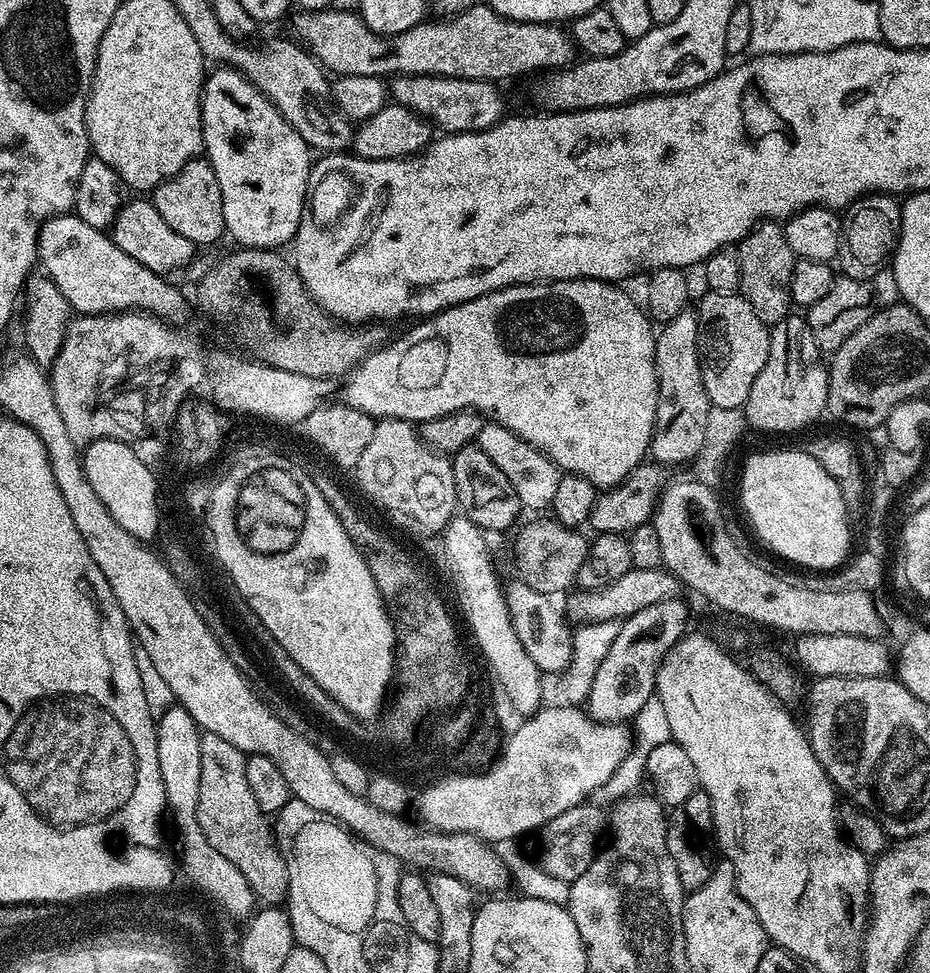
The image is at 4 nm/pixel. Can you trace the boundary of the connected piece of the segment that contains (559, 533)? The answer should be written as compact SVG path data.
M536 520L524 528L520 541L516 544L516 564L520 567L523 583L528 584L533 592L540 598L545 596L556 596L564 592L576 580L576 575L585 571L588 563L588 549L590 547L589 537L584 537L580 530L563 522L555 524L552 520Z

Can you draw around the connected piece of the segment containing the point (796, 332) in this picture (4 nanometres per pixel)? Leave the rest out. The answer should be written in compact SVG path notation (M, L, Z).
M796 315L786 316L771 329L771 348L770 354L767 356L767 364L762 368L762 373L758 374L758 378L754 380L754 385L750 390L750 398L747 399L744 407L747 423L752 428L754 426L764 432L787 432L792 434L796 432L796 424L800 425L802 430L807 429L810 423L827 411L829 369L823 353L820 352L818 355L812 356L812 360L808 360L808 356L804 356L804 352L808 352L808 348L804 348L804 344L792 344L792 352L788 352L788 356L784 356L784 346L786 346L786 336L788 334L792 334L792 340L808 340L808 336L800 336L800 332L804 332L804 326L809 321L801 315Z

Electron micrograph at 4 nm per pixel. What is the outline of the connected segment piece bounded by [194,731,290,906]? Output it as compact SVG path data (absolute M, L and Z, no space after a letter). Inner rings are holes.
M201 731L200 745L202 746L202 774L198 786L198 806L196 807L195 823L200 823L204 836L208 839L207 847L212 852L218 852L230 860L234 866L243 872L252 885L255 899L268 906L283 905L288 896L288 868L289 861L285 860L284 853L270 827L269 817L260 808L260 803L254 798L252 787L248 781L248 756L238 750L238 746L230 746L226 738L218 738L218 734Z

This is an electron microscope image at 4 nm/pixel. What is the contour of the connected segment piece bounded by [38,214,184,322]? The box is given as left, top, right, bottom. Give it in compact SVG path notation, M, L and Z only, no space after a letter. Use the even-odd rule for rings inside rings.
M52 214L49 220L38 228L38 260L49 280L55 282L58 290L70 302L73 313L98 316L104 313L126 312L139 310L163 318L168 322L176 319L184 312L184 296L170 284L161 273L142 266L142 262L134 262L126 250L117 246L107 231L90 226L82 222L82 218L75 214Z

